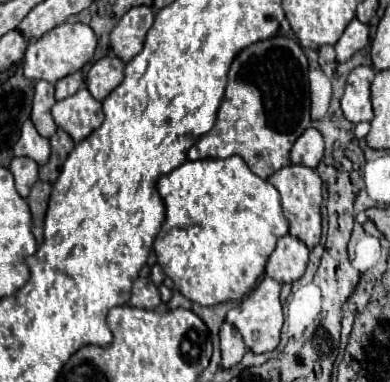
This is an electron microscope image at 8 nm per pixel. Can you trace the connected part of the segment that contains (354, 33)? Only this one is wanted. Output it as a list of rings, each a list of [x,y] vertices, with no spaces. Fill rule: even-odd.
[[[353,19],[347,29],[343,31],[341,39],[335,45],[335,53],[337,53],[337,63],[345,63],[353,57],[353,53],[357,53],[359,49],[363,49],[369,41],[369,29],[367,25],[359,23],[357,19]]]

